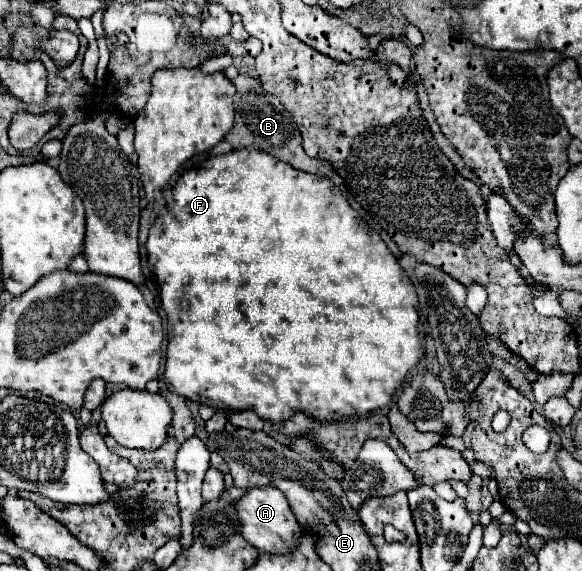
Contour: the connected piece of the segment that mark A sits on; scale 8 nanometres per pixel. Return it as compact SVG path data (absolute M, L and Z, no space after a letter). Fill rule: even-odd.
M271 486L249 488L239 500L235 500L235 514L241 526L241 536L259 552L271 552L271 554L289 552L289 548L297 544L297 536L301 534L299 522L295 520L295 514L291 512L283 492Z

